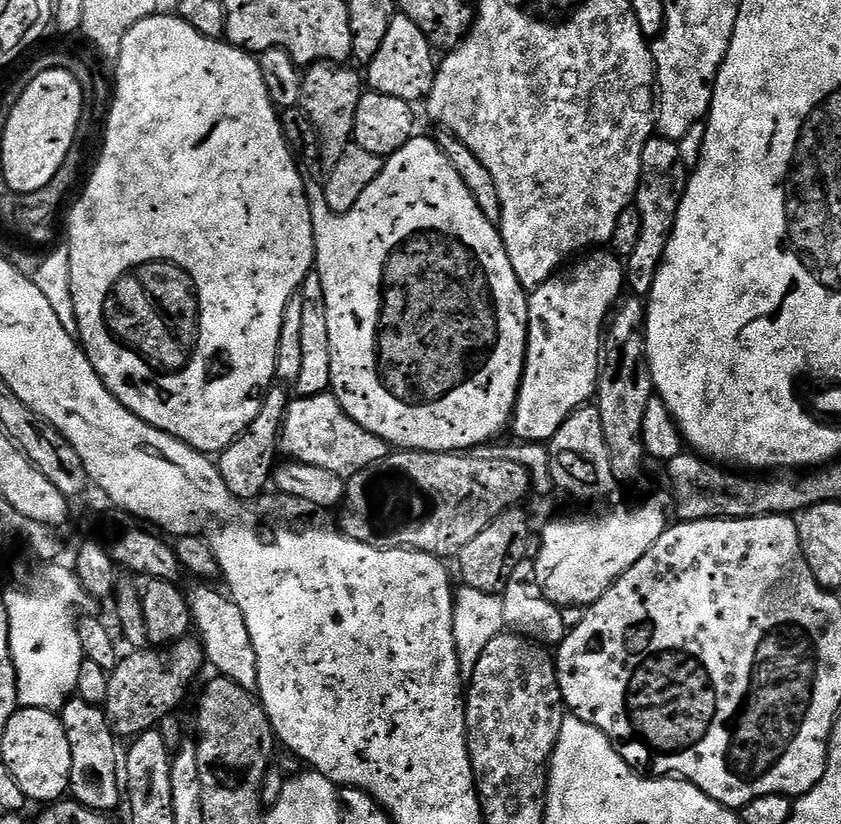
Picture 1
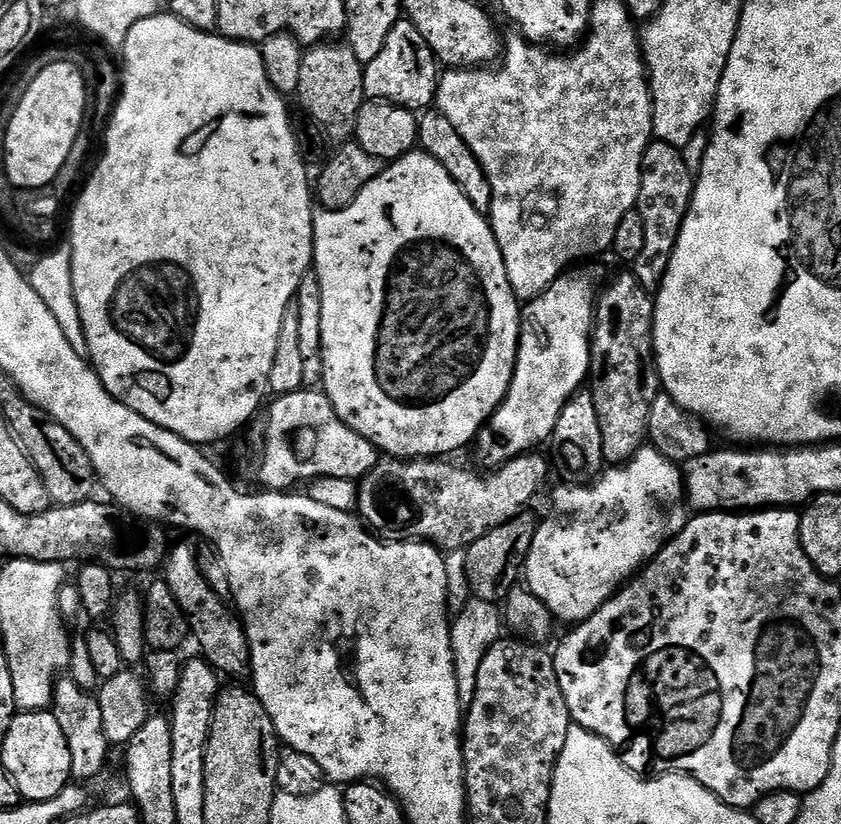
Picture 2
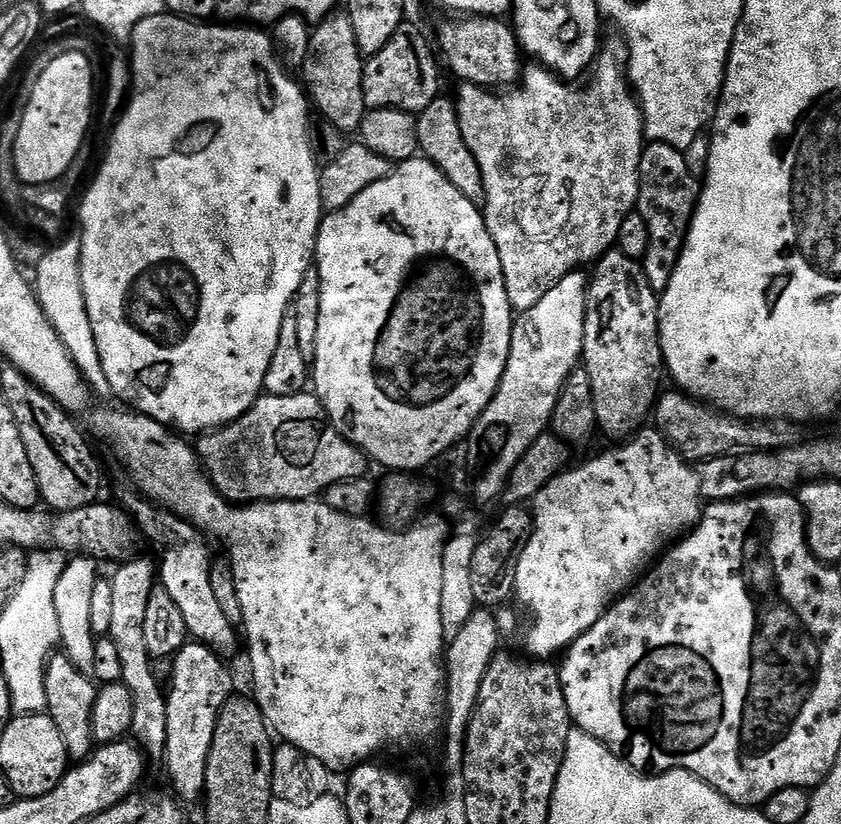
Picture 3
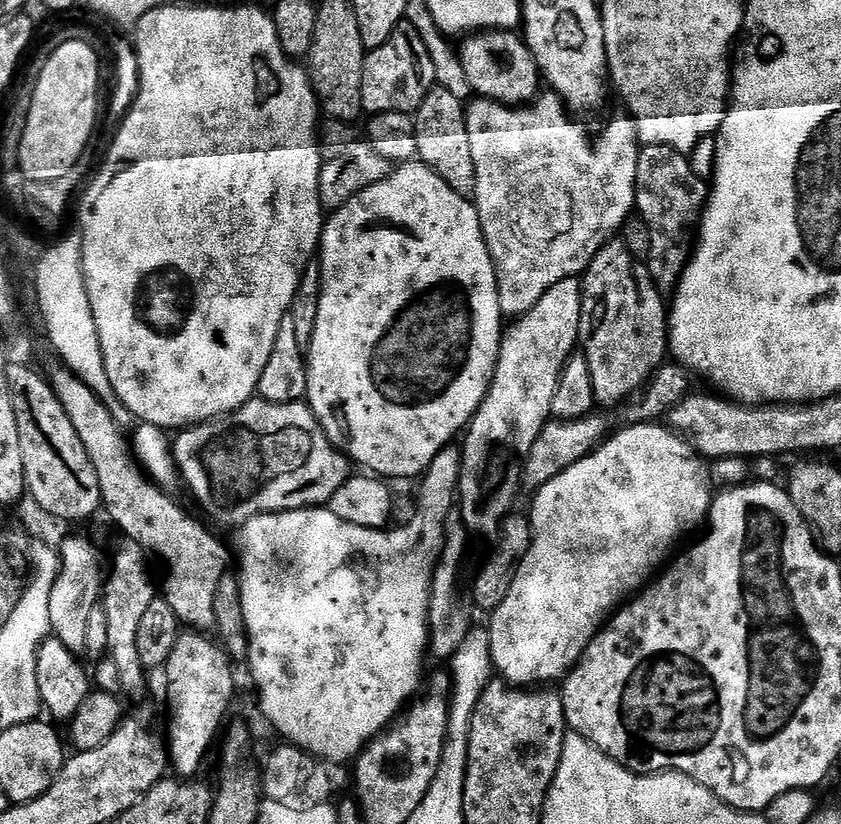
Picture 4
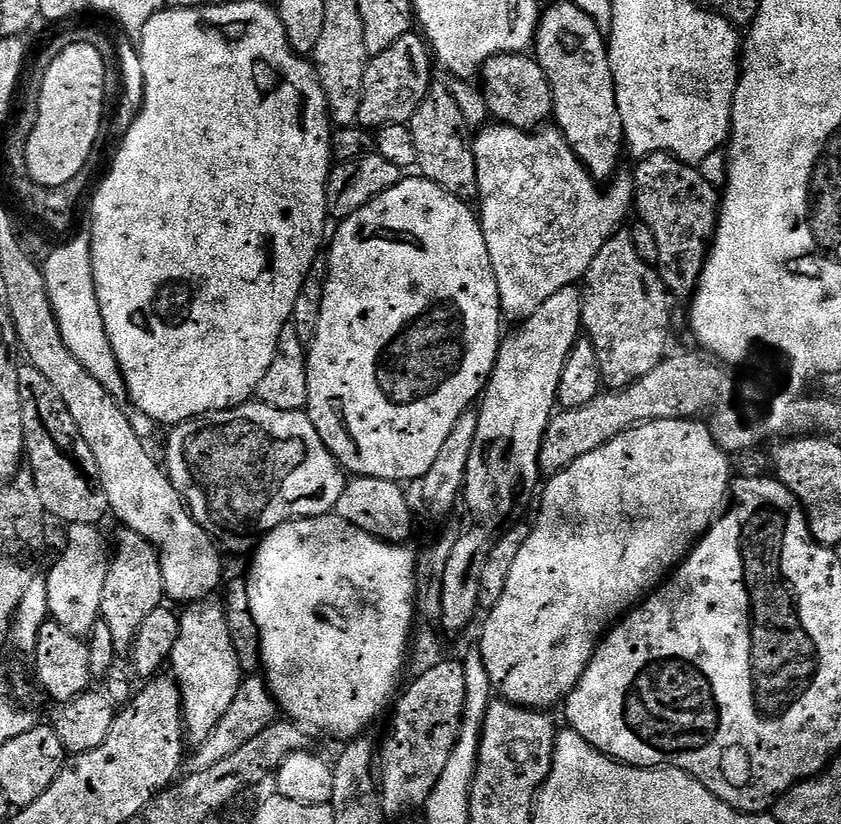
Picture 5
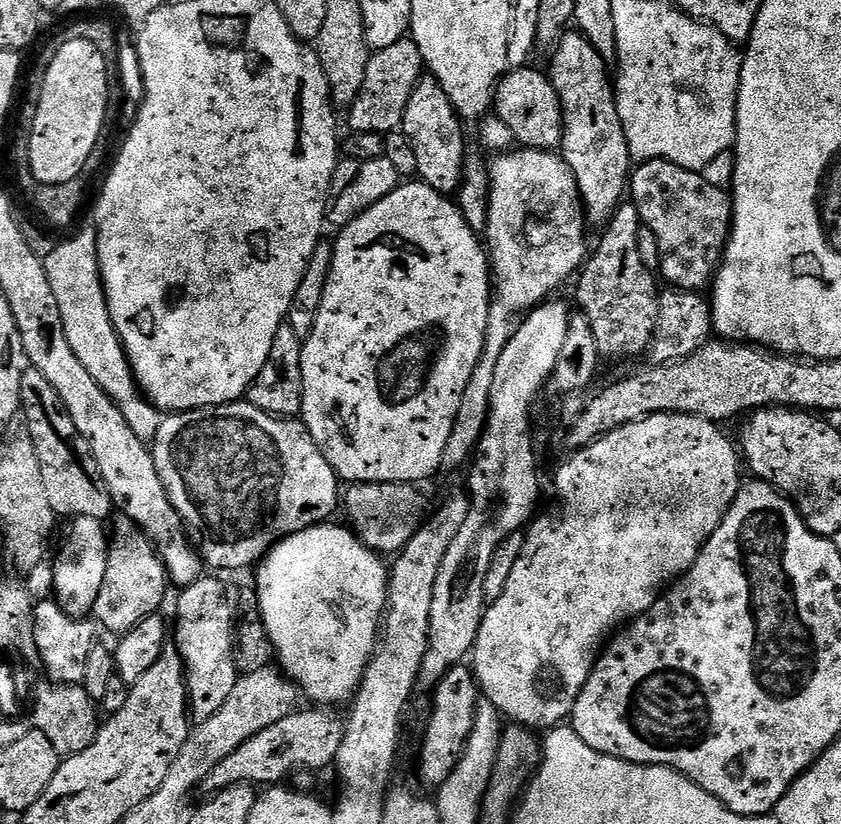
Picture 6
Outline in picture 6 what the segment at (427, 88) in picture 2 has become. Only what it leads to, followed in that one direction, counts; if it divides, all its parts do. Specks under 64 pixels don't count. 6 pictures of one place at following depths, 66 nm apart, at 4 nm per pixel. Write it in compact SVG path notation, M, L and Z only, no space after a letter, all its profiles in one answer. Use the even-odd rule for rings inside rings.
M410 38L394 42L394 46L386 46L386 50L371 53L366 66L366 82L362 82L362 90L347 113L349 129L381 134L397 131L404 123L406 106L425 72L422 54Z

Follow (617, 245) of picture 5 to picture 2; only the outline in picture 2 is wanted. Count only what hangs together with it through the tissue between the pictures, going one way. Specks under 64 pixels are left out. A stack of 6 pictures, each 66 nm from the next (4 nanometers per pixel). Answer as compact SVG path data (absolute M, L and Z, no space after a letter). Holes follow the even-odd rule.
M628 270L605 283L596 302L596 322L592 325L592 370L590 391L594 410L598 410L598 430L602 430L602 450L609 465L625 464L648 440L650 406L662 394L660 375L656 369L656 351L652 341L652 327L656 306L653 293L638 282L635 271Z

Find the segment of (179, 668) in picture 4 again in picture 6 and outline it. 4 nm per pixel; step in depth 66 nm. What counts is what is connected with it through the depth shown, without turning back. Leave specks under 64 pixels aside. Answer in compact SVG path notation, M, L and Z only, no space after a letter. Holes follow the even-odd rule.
M206 574L198 582L187 585L176 600L174 646L184 663L184 682L188 685L188 707L193 721L218 714L222 702L230 698L236 685L236 619L241 591L241 585Z

